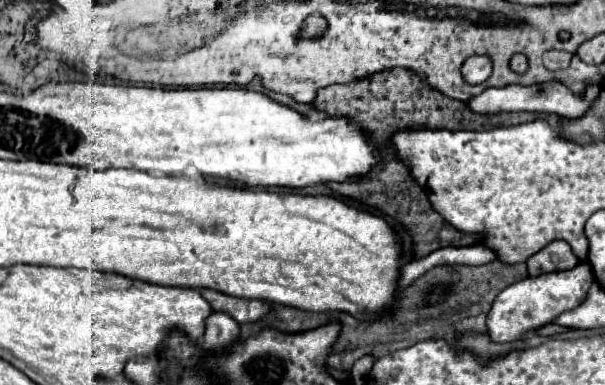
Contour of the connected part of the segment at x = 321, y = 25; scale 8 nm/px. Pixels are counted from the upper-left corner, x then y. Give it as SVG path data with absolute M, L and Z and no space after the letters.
M308 16L300 32L302 32L302 38L318 38L326 32L326 20L322 16Z

